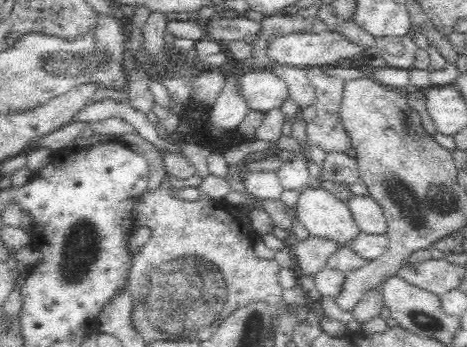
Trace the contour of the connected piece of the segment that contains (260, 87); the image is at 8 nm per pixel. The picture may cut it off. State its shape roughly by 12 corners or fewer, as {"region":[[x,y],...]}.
{"region":[[269,67],[246,70],[250,110],[280,109],[289,85]]}

